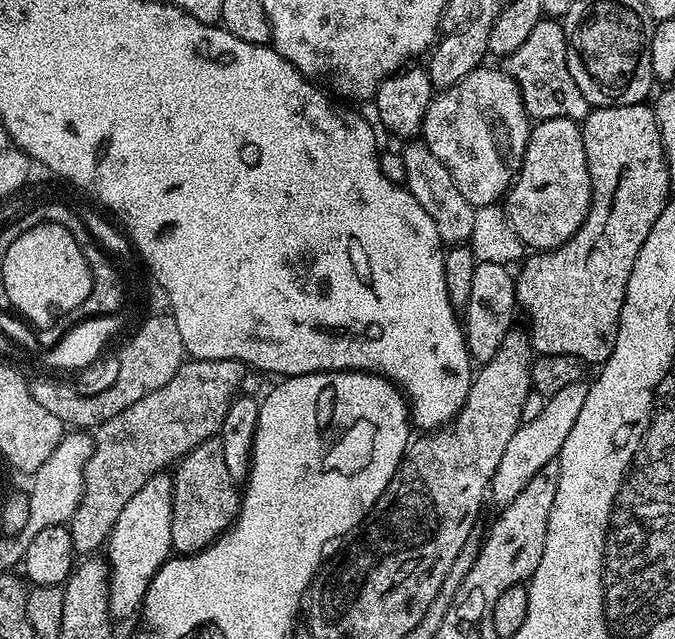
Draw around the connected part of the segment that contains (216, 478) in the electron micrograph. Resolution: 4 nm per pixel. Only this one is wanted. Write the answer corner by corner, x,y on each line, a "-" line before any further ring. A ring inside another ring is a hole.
213,438
194,446
175,465
172,481
172,521
170,538
180,554
198,554
232,527
240,513
241,493
230,474
224,457
224,445
-
177,467
177,468
176,468

